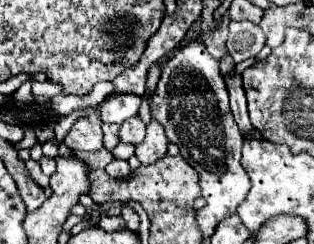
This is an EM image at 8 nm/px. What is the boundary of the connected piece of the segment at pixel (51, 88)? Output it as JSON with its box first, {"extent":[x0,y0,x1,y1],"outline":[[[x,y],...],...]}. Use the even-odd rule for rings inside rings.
{"extent":[31,80,63,98],"outline":[[[31,80],[31,84],[32,94],[35,94],[35,96],[49,96],[49,98],[53,98],[55,94],[63,94],[63,88],[57,82],[51,82],[51,80],[45,80],[45,82]]]}

